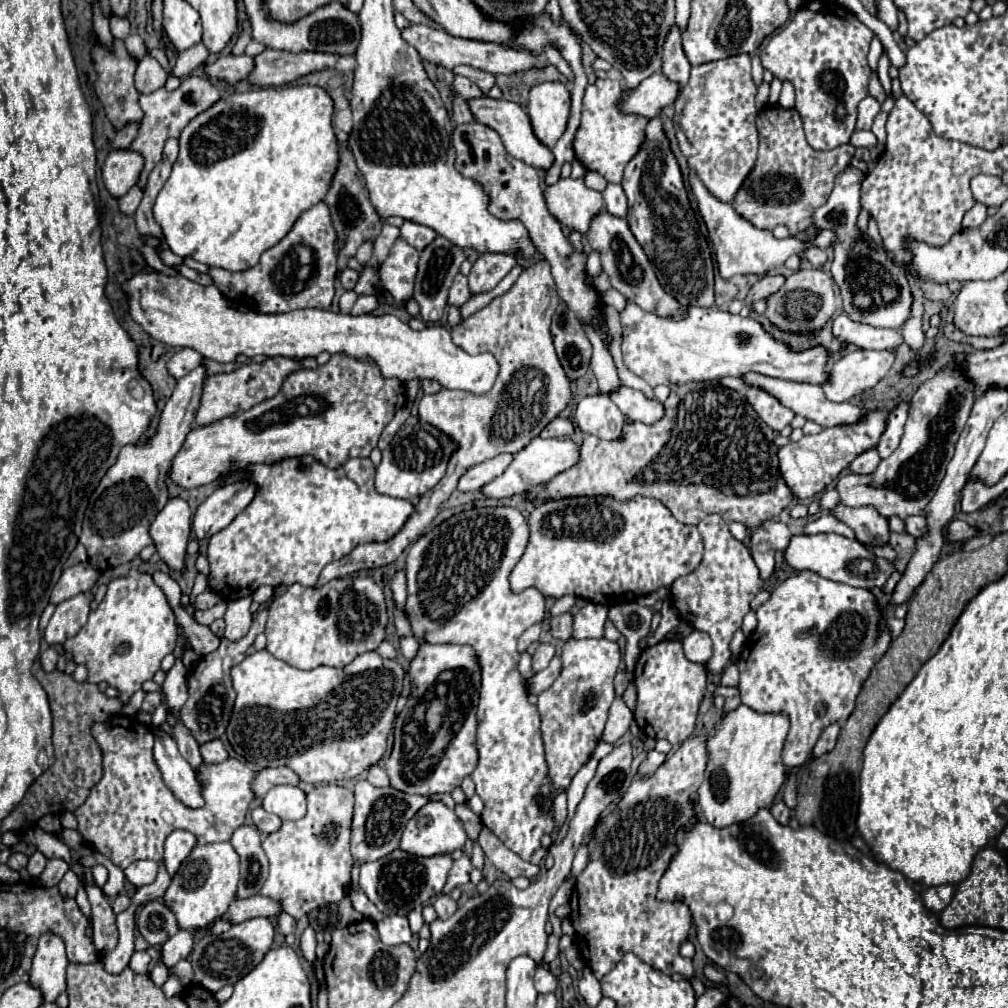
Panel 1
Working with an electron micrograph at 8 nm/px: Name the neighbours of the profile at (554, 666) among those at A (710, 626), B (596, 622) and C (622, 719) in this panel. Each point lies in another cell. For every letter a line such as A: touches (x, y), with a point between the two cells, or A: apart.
A: apart
B: apart
C: apart

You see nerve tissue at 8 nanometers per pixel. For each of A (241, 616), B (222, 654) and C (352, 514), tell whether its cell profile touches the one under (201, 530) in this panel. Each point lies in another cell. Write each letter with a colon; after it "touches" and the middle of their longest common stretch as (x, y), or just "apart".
A: apart
B: apart
C: touches (246, 504)

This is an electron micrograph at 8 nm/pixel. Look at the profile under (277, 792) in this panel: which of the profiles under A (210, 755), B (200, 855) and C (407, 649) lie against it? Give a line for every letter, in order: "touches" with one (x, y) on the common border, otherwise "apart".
A: apart
B: apart
C: apart

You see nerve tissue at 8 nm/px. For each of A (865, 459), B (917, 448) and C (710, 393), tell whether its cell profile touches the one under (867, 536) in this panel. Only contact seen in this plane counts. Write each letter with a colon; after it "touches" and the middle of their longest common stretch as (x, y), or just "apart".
A: apart
B: touches (865, 505)
C: apart

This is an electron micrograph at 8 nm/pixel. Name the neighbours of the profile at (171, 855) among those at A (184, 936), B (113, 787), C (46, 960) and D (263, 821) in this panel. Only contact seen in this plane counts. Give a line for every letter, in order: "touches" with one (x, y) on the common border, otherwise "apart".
A: apart
B: touches (173, 831)
C: apart
D: apart

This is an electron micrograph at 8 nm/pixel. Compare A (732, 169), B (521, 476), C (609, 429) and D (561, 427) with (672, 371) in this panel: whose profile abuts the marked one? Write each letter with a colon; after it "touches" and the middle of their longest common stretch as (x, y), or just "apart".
A: apart
B: apart
C: apart
D: apart

